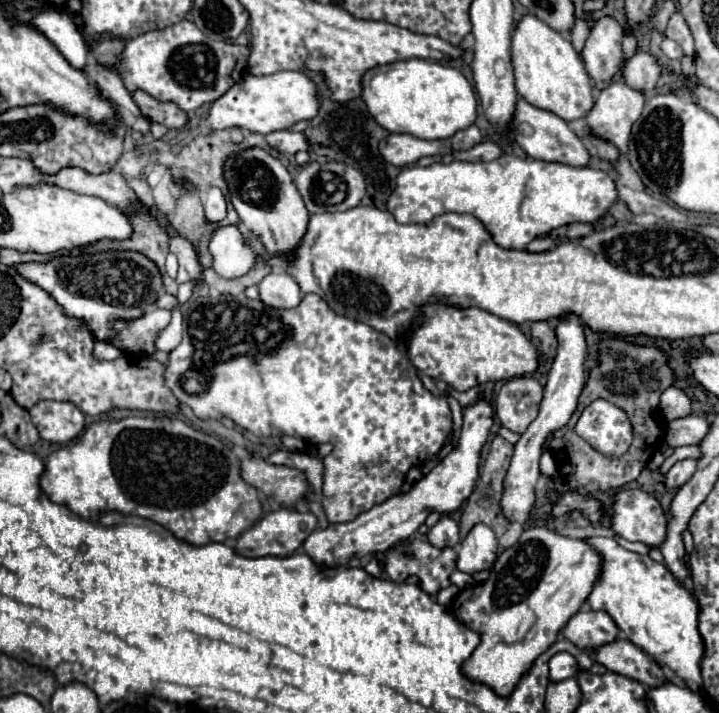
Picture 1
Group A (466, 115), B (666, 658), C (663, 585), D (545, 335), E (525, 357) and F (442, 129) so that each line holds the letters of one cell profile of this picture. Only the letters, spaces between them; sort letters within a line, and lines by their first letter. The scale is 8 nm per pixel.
A F
B C
D
E

